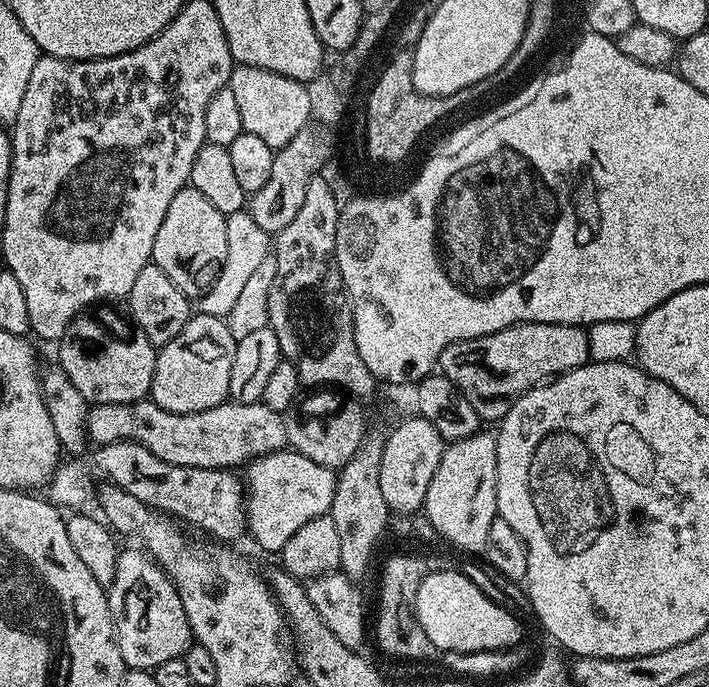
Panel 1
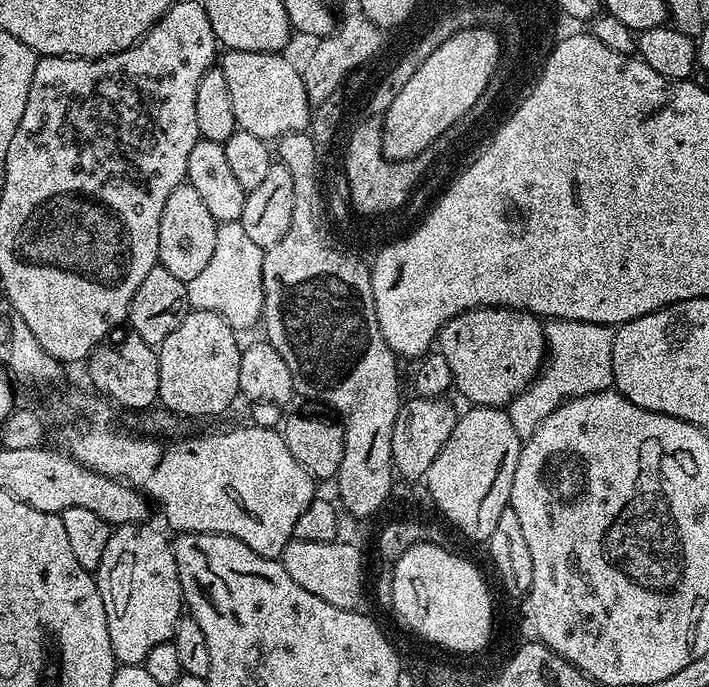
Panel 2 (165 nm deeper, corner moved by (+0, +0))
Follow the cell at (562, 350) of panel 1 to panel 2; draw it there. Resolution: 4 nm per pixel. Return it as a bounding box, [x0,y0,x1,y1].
[438,308,544,408]

